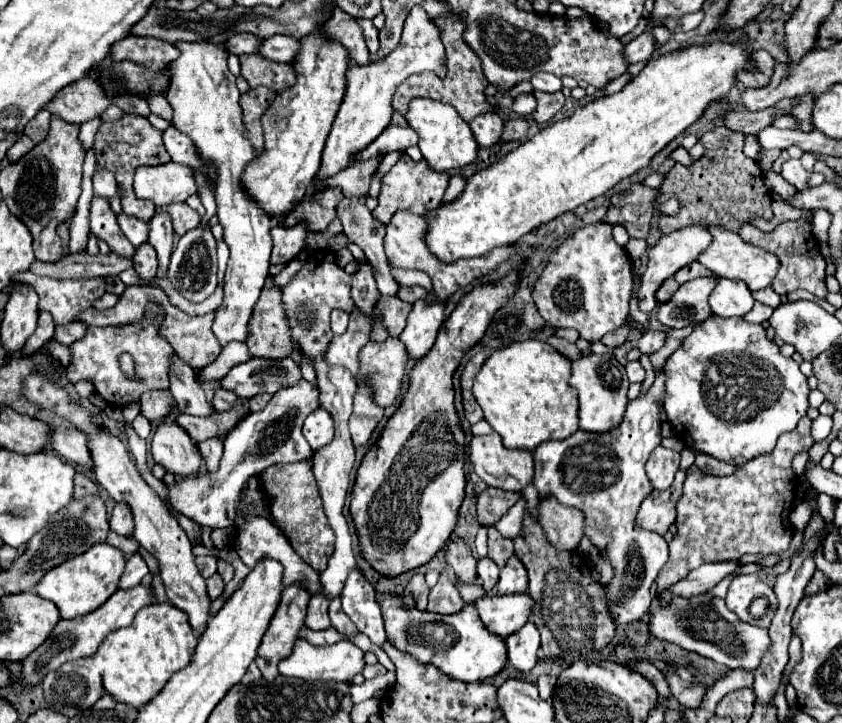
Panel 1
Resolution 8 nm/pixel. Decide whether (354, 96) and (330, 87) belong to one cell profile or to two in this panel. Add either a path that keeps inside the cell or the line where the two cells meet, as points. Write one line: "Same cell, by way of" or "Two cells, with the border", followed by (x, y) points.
Two cells, with the border (320, 169), (323, 149), (334, 125), (341, 101), (343, 101), (345, 96), (346, 72), (351, 65)

